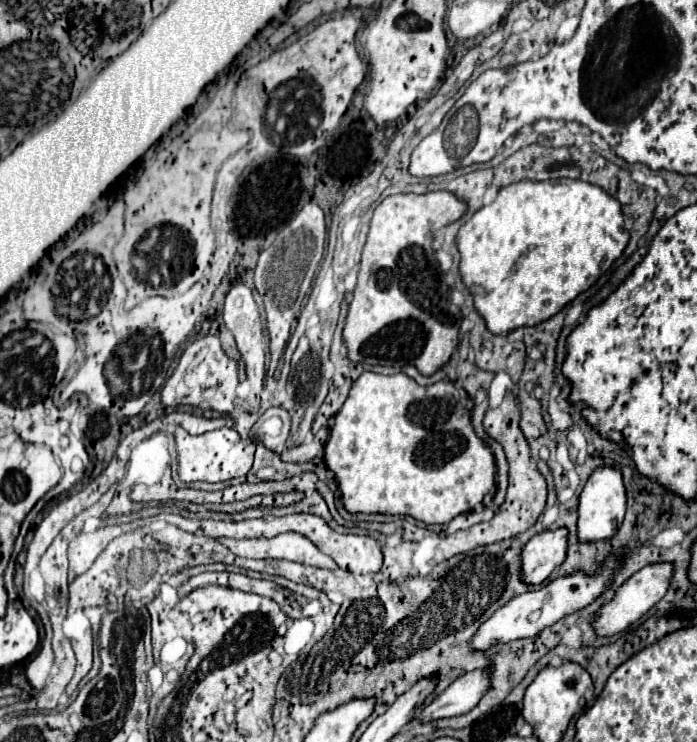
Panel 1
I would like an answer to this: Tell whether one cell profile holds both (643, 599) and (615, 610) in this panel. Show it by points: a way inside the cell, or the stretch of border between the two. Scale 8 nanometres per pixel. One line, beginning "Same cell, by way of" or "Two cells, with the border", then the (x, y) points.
Same cell, by way of (629, 603)

